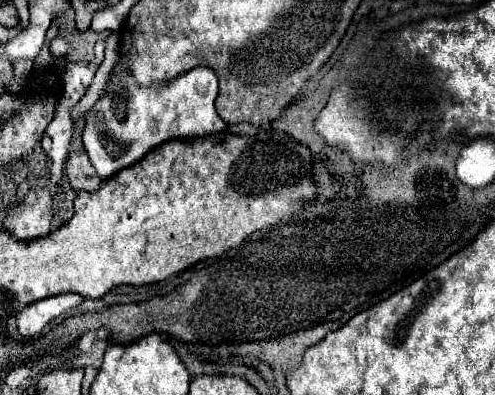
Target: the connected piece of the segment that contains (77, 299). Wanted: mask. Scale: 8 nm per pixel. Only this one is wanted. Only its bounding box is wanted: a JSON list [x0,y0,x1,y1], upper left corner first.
[17,294,83,336]

